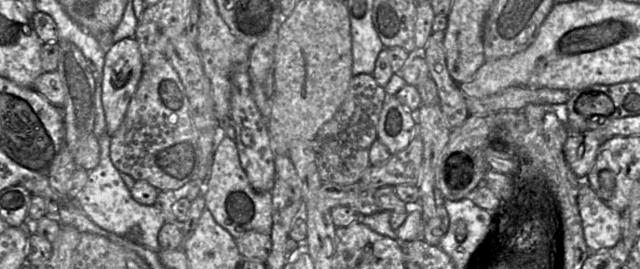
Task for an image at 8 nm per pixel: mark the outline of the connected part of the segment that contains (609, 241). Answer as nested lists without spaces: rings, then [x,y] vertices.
[[[589,184],[579,189],[578,207],[591,252],[611,248],[622,238],[622,214],[600,200]]]

